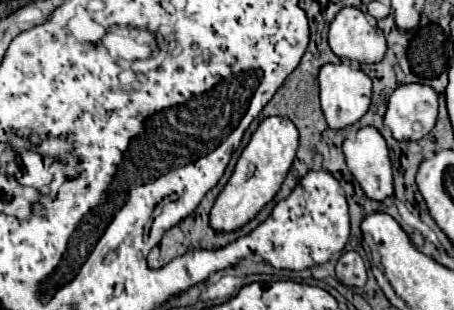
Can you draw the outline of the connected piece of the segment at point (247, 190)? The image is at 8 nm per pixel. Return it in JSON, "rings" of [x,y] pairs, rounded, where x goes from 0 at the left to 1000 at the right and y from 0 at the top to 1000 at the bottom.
{"rings":[[[593,374],[570,400],[570,413],[553,439],[544,477],[526,503],[513,568],[504,574],[500,600],[487,613],[487,626],[474,645],[474,665],[465,671],[460,703],[465,703],[465,729],[474,729],[474,742],[526,742],[531,729],[553,716],[553,703],[562,703],[562,690],[570,690],[570,677],[588,652],[597,652],[606,639],[606,626],[615,619],[615,606],[650,516],[654,445],[659,445],[659,426],[637,381]]]}

